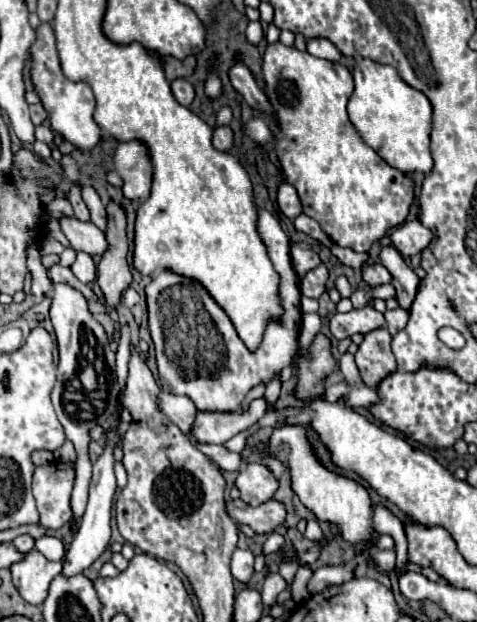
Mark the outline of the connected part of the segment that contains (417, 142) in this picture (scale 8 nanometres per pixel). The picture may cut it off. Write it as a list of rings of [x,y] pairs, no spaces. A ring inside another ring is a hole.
[[[360,59],[354,65],[354,91],[348,99],[348,117],[362,139],[394,169],[402,173],[430,173],[432,105],[428,97],[402,81],[392,65]]]

